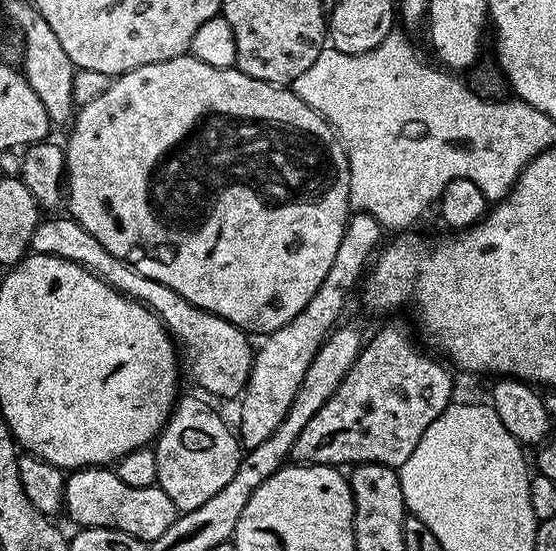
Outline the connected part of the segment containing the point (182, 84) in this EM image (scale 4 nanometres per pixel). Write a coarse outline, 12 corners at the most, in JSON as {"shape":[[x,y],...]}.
{"shape":[[177,57],[64,141],[69,216],[247,334],[352,216],[293,88]]}

